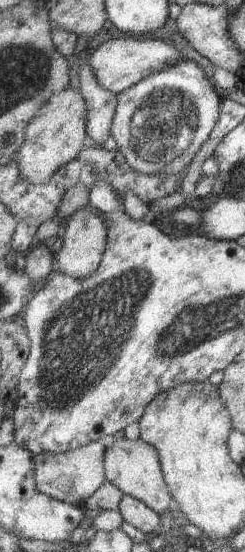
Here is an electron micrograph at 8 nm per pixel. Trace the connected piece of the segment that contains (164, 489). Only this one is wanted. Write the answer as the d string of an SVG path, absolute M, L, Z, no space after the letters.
M117 439L106 446L105 451L106 480L120 488L125 495L131 495L142 500L155 512L163 514L173 506L172 492L167 484L162 469L162 459L159 451L143 439Z

